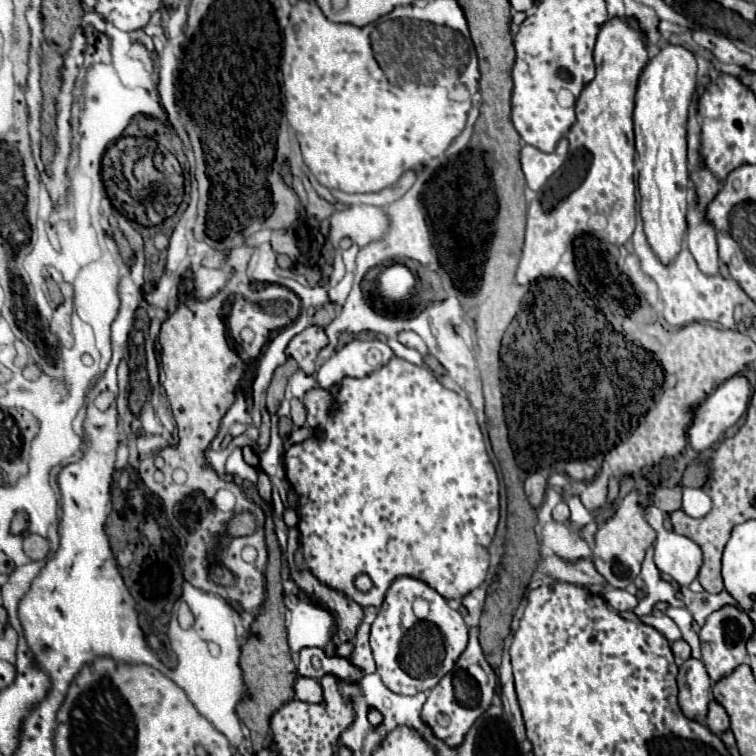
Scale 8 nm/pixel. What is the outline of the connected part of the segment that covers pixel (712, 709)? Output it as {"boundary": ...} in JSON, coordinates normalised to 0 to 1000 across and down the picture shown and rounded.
{"boundary":[[[940,927],[938,930],[938,946],[935,946],[935,962],[938,967],[943,967],[946,972],[954,972],[964,964],[964,948],[959,943],[959,938],[948,930],[948,927]]]}

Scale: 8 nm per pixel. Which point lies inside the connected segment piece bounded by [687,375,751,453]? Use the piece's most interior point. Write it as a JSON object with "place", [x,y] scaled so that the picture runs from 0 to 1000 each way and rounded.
{"place":[956,540]}

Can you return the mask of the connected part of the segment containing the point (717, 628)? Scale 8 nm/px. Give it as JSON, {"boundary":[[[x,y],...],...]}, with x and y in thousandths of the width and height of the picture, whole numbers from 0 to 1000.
{"boundary":[[[959,800],[951,808],[940,811],[933,821],[933,827],[925,835],[925,845],[927,845],[927,872],[935,882],[935,890],[943,901],[951,901],[954,896],[959,896],[962,890],[967,890],[972,882],[978,882],[980,877],[985,877],[985,853],[993,845],[993,840],[999,837],[999,827],[991,819],[991,813],[970,800]]]}

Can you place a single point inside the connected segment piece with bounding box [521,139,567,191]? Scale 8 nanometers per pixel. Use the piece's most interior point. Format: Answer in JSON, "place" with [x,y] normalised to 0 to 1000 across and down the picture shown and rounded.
{"place":[712,220]}

